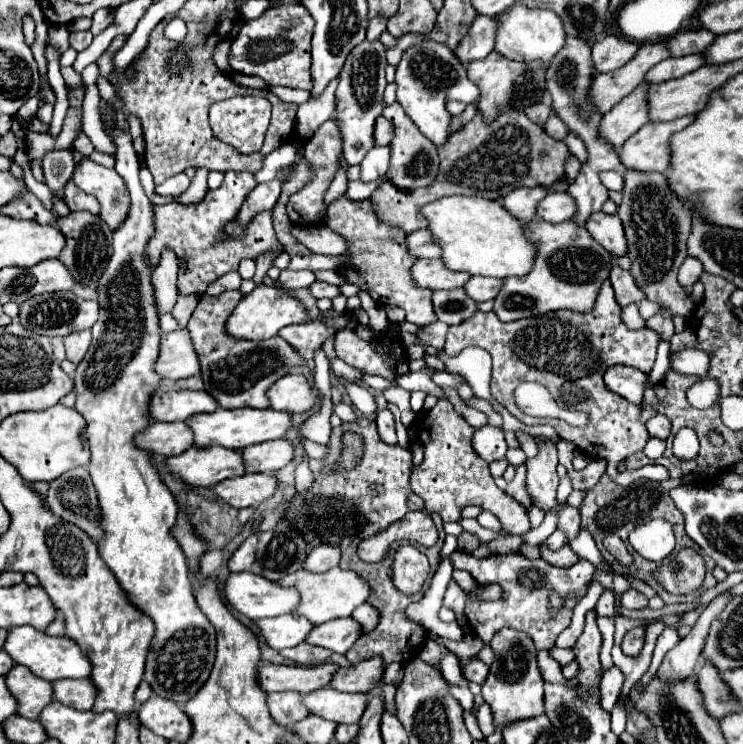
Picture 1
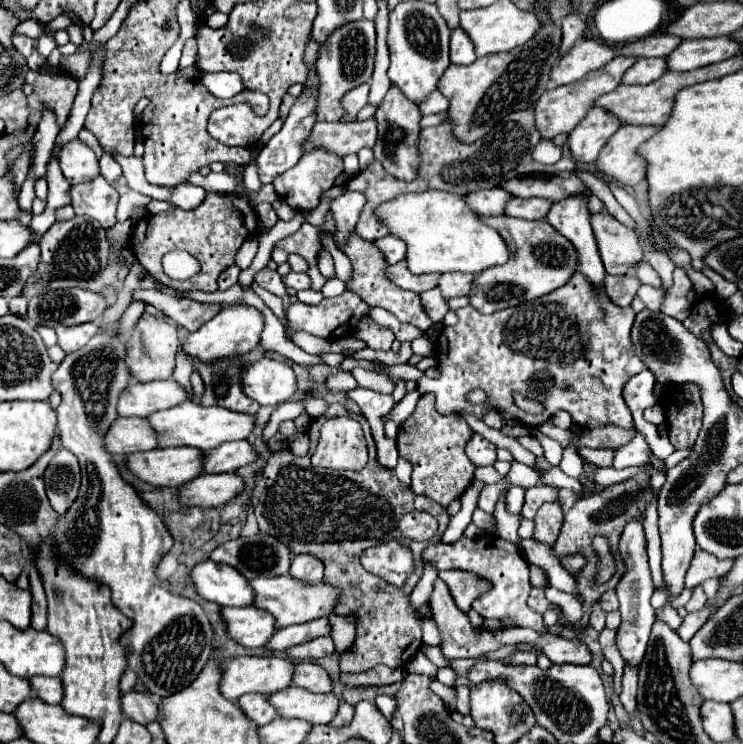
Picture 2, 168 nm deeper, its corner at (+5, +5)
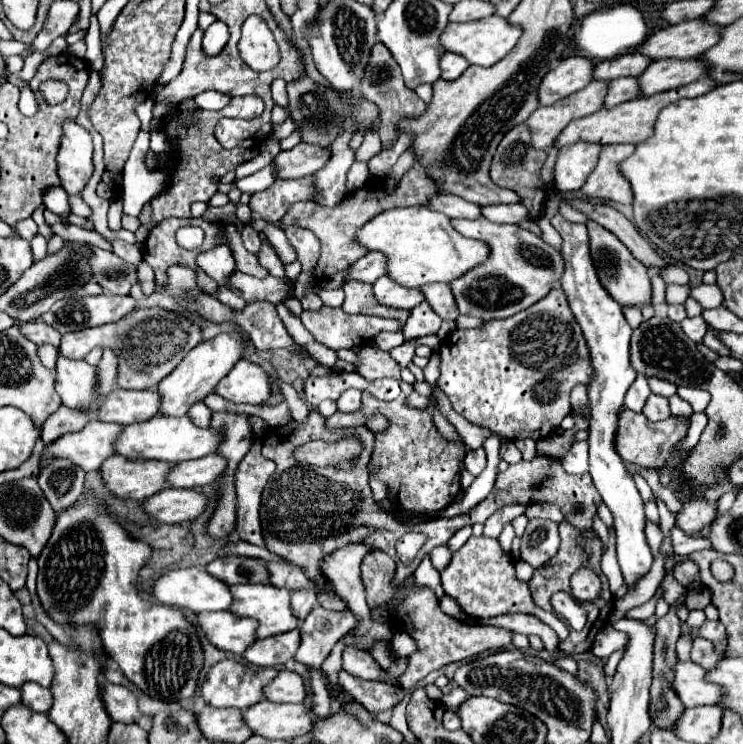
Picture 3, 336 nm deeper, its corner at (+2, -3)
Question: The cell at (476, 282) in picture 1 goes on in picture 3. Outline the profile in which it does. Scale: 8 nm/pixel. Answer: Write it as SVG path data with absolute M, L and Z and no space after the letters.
M426 284L420 288L424 294L424 300L430 304L430 308L444 320L456 320L458 308L454 304L454 296L450 296L448 284Z

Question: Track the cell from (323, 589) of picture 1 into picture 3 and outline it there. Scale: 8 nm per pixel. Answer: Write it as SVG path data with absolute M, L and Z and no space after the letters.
M234 584L230 612L240 618L254 618L258 628L254 636L268 638L298 626L290 610L290 592L270 584Z

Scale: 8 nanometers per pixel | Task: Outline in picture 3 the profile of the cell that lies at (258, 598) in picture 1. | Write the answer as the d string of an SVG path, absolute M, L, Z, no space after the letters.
M180 568L170 570L156 578L152 584L152 594L160 604L176 606L176 608L188 608L192 612L206 612L206 610L228 610L230 608L230 590L220 580L214 580L206 570L202 568Z

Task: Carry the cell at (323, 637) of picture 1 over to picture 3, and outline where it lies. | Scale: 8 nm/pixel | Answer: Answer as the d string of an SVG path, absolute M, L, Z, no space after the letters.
M290 630L290 632L278 634L278 636L256 640L254 644L250 644L246 648L242 658L252 666L276 668L276 666L282 666L284 662L288 662L290 658L294 658L298 646L300 646L300 632Z

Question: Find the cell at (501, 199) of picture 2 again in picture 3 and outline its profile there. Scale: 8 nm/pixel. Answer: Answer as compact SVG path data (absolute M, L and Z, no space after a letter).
M436 194L430 198L428 202L428 208L436 210L436 212L442 212L446 214L448 218L478 218L480 216L480 206L464 200L464 198L458 198L454 194Z

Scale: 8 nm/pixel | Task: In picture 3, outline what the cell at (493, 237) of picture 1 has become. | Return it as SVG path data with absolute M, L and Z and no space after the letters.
M426 206L392 208L390 212L382 212L366 222L356 232L354 240L368 252L382 252L388 260L386 274L404 288L420 288L431 282L450 283L488 256L486 244L460 236L454 232L448 216Z

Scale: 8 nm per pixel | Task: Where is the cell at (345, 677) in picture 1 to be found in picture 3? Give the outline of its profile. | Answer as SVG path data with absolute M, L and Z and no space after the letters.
M280 670L276 678L264 686L264 698L276 704L296 704L302 702L304 696L306 696L304 680L294 672Z

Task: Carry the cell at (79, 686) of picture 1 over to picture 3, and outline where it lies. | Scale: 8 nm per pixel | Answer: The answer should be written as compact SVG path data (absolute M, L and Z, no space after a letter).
M24 684L20 688L22 704L26 704L34 712L48 712L50 710L50 690L42 688L40 684Z

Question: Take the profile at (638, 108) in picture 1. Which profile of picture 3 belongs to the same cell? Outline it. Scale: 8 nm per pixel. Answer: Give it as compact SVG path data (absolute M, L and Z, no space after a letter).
M572 144L570 148L558 150L554 166L554 186L558 192L574 192L582 188L586 176L594 170L600 156L600 144Z

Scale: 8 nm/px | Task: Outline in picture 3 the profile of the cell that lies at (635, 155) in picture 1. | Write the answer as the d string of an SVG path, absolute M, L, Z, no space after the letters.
M608 144L602 146L600 158L592 174L588 176L586 184L580 188L580 192L586 198L598 198L598 200L612 200L618 204L632 204L632 190L628 180L620 174L618 164L628 158L634 152L636 146L632 144Z

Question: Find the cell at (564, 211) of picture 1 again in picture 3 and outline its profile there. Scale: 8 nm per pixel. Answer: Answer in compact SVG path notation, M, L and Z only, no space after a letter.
M498 204L498 206L482 206L482 216L490 222L498 224L518 224L526 220L526 208L522 204Z

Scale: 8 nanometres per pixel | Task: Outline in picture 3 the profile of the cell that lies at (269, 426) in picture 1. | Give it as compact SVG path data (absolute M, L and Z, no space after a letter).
M156 414L146 422L136 422L126 426L120 436L114 440L114 452L126 456L128 460L142 458L142 460L162 460L168 464L178 464L182 460L202 458L216 452L220 442L220 432L214 428L198 428L192 424L190 416L162 416Z

